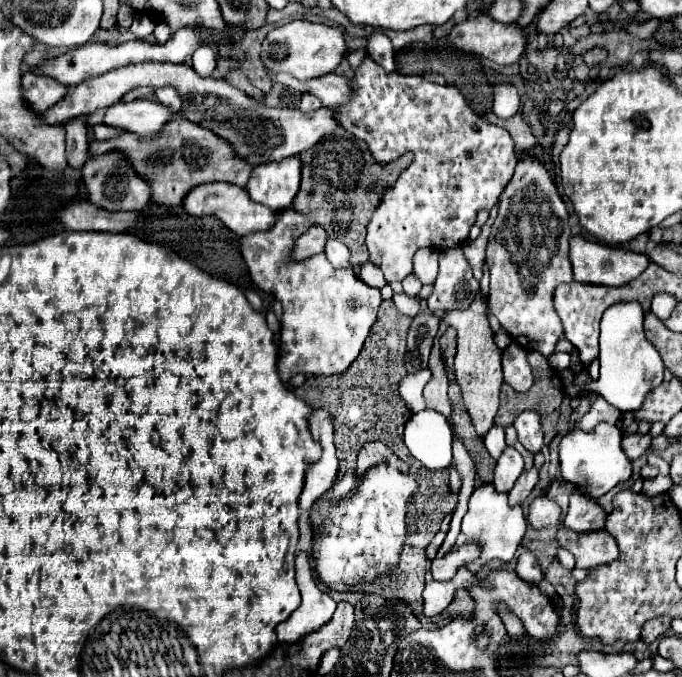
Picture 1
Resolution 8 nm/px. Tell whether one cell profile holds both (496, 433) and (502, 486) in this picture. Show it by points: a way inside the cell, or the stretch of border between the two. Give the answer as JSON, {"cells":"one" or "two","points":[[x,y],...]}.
{"cells":"two","points":[[497,460],[500,458],[500,455],[502,455],[502,453],[507,449],[507,446]]}

